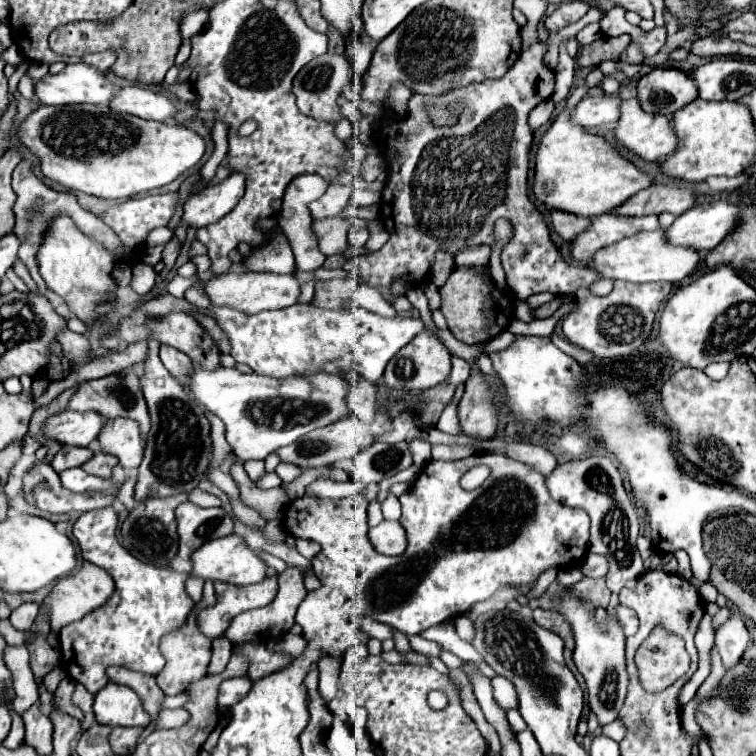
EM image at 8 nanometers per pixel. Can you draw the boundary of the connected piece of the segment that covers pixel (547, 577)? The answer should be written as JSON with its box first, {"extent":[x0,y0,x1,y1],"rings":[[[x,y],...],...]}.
{"extent":[527,567,559,597],"rings":[[[557,567],[547,569],[547,571],[545,571],[545,573],[543,573],[543,575],[537,579],[537,585],[535,585],[535,587],[533,587],[533,589],[531,589],[527,595],[533,595],[533,597],[535,597],[535,595],[541,595],[541,593],[545,591],[545,587],[549,587],[549,583],[551,583],[551,581],[557,577],[557,571],[559,571]]]}

